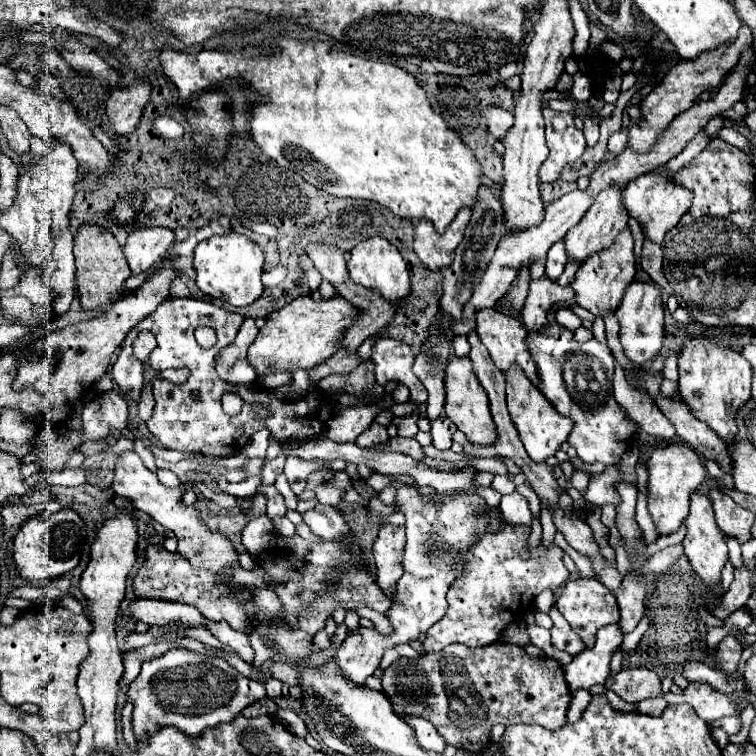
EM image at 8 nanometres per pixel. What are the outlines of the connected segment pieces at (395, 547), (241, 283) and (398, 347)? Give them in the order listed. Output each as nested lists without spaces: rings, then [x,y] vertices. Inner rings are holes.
[[[381,525],[379,537],[373,545],[373,557],[377,567],[377,581],[381,589],[393,597],[395,581],[403,575],[401,555],[405,545],[405,529],[395,525]]]
[[[223,235],[211,237],[201,241],[195,247],[195,261],[193,267],[197,271],[197,287],[219,301],[225,301],[233,307],[247,307],[251,305],[261,293],[261,273],[263,273],[263,251],[257,243],[249,241],[245,235]]]
[[[381,337],[377,339],[371,359],[375,363],[375,377],[379,385],[385,385],[393,379],[407,385],[411,391],[411,401],[423,403],[427,399],[427,389],[423,389],[419,377],[413,373],[415,353],[403,341]]]

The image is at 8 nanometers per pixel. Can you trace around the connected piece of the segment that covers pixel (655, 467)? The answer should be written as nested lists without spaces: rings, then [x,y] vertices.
[[[675,441],[675,443],[657,445],[647,459],[647,469],[649,469],[647,501],[657,531],[661,535],[675,533],[689,513],[689,495],[695,489],[699,489],[699,485],[705,481],[705,463],[687,443]]]

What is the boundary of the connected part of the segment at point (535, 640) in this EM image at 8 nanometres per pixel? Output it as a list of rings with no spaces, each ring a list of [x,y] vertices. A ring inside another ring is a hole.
[[[527,625],[527,633],[529,633],[529,639],[531,639],[531,645],[539,647],[545,655],[556,658],[561,665],[565,666],[572,661],[573,657],[568,653],[561,653],[559,649],[553,649],[553,645],[551,645],[551,635],[549,635],[547,629],[543,629],[543,627],[539,627],[539,625]]]

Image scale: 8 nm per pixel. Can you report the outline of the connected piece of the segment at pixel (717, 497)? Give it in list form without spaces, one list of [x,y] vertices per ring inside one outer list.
[[[719,489],[711,491],[711,503],[715,509],[715,521],[727,537],[737,539],[741,545],[753,539],[751,527],[755,521],[755,513],[739,507],[727,493]]]

